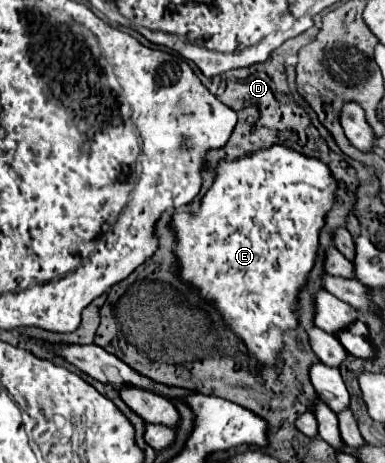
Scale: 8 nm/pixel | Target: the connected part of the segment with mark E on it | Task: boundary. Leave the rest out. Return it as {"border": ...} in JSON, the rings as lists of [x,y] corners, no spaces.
{"border":[[[286,146],[264,148],[234,162],[222,160],[214,170],[216,180],[202,198],[198,216],[188,212],[174,214],[172,224],[176,230],[176,254],[182,280],[214,302],[230,328],[244,340],[252,356],[262,364],[274,364],[276,354],[284,346],[284,330],[296,328],[298,324],[298,316],[292,308],[300,286],[304,286],[310,268],[314,266],[318,232],[324,226],[324,216],[332,210],[336,182],[320,160],[302,156]]]}

